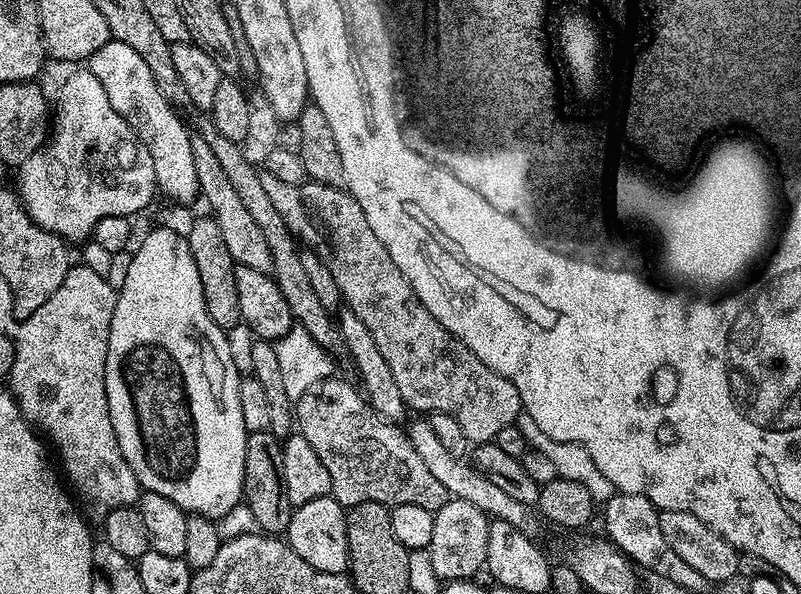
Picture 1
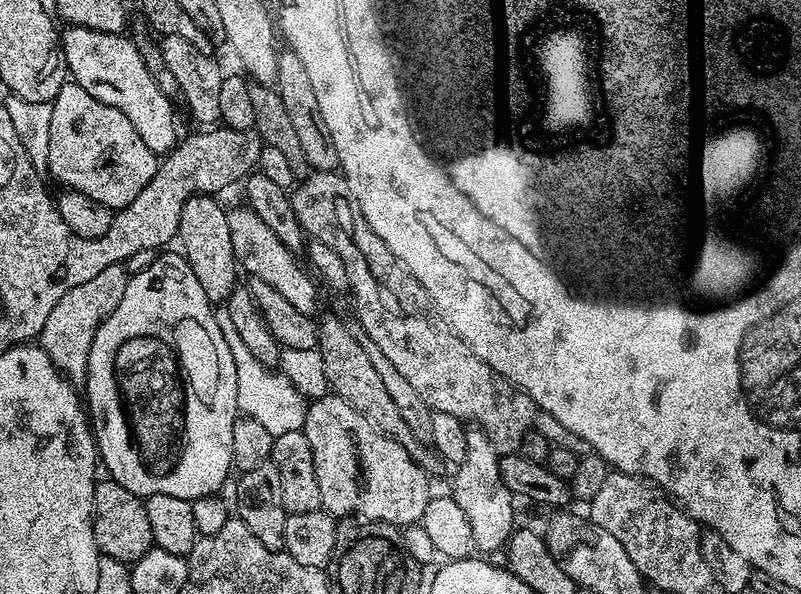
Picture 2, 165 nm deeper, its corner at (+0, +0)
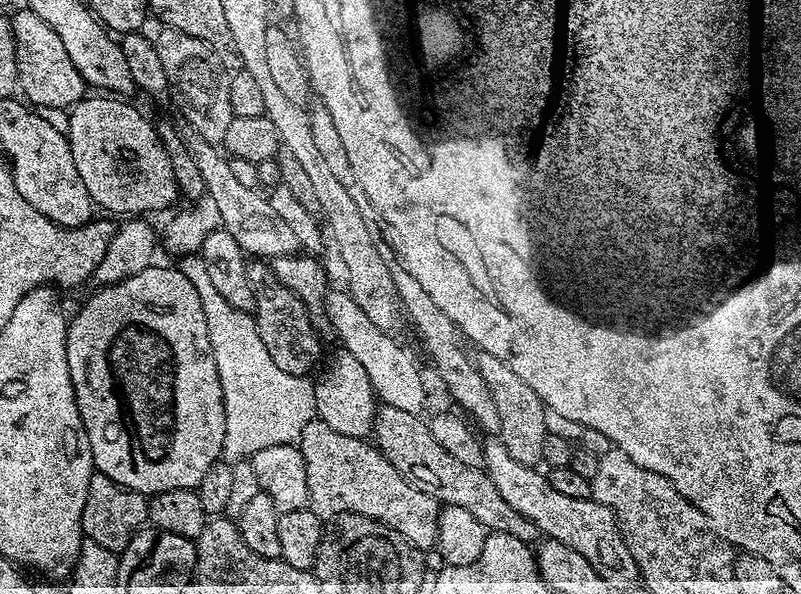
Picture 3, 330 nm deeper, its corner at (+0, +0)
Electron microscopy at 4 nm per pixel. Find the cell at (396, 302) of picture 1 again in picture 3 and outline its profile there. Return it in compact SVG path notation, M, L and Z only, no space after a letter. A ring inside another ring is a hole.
M480 352L475 357L475 361L476 369L480 371L486 386L490 388L494 406L498 406L498 422L500 423L498 438L506 446L510 458L523 464L539 465L542 438L546 438L548 433L548 417L538 394L534 394L534 390L530 390L530 386L526 386L526 382L522 382L522 378L518 378L518 374L514 374L514 370L510 370L510 366L502 362L502 358L494 358L490 354Z

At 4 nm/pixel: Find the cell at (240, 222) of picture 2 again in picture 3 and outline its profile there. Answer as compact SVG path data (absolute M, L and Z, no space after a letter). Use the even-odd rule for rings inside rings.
M334 288L328 292L327 317L330 318L332 332L341 340L341 347L363 365L375 397L383 405L395 406L407 413L421 413L426 400L426 388L413 358L394 340L396 338L374 325L354 302L351 293L343 289Z

